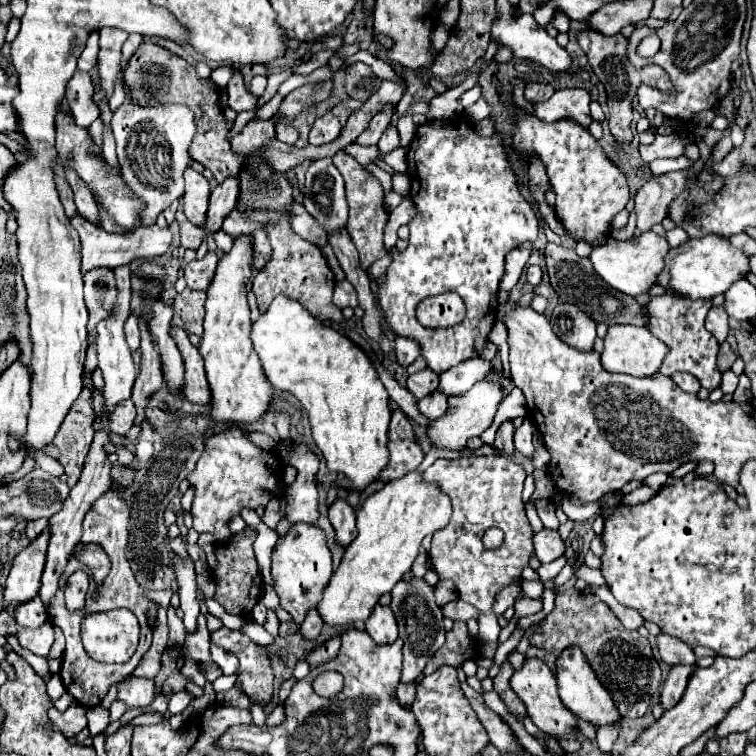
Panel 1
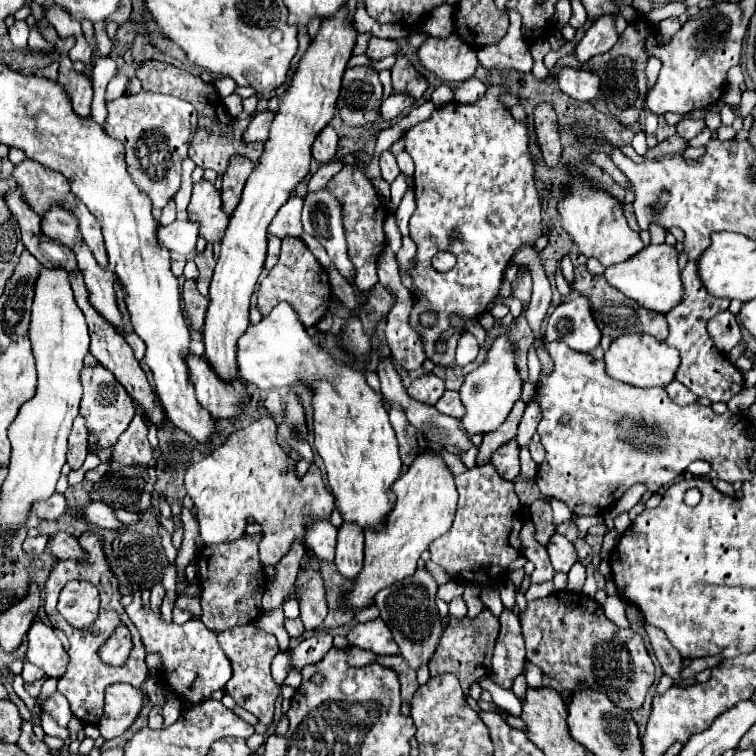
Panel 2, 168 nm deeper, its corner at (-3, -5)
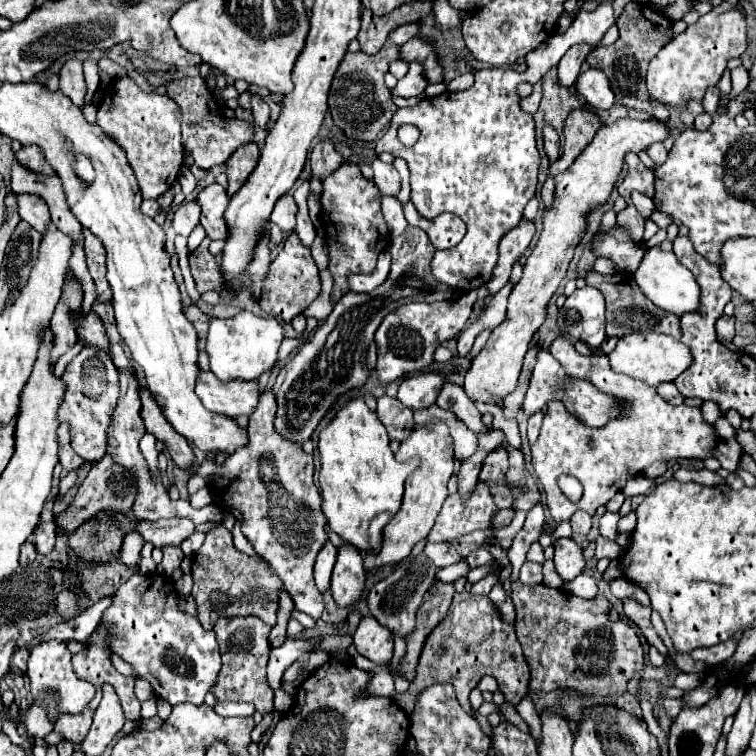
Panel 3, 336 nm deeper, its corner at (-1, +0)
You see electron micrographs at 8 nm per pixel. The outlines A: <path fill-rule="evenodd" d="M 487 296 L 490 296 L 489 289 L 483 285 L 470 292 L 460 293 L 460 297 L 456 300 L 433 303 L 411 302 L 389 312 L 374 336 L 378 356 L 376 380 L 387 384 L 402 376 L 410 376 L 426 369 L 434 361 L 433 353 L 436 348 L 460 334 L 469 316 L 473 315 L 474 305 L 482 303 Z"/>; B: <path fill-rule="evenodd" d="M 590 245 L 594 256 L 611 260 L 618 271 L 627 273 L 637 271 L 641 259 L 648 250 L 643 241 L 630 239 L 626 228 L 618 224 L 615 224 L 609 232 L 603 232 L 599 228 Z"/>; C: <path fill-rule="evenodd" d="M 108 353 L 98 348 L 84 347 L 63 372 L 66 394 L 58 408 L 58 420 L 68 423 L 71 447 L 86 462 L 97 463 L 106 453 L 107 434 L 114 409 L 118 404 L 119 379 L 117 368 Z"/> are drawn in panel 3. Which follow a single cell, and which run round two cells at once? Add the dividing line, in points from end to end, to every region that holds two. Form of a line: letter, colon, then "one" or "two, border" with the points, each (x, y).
A: one
B: one
C: one

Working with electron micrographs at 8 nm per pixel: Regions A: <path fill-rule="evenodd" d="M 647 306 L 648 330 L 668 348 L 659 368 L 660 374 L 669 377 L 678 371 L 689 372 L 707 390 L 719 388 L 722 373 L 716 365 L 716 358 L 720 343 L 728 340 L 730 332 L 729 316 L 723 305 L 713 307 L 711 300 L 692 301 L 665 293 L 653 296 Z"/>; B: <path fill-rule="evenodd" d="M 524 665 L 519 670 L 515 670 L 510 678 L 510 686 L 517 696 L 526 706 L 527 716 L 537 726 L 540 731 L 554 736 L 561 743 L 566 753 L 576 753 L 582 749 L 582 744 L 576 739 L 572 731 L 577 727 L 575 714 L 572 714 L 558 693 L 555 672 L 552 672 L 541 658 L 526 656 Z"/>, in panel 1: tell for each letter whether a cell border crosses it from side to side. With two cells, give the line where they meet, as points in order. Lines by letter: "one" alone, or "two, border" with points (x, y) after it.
A: two, border (712, 306), (704, 318), (704, 326), (719, 343)
B: one

